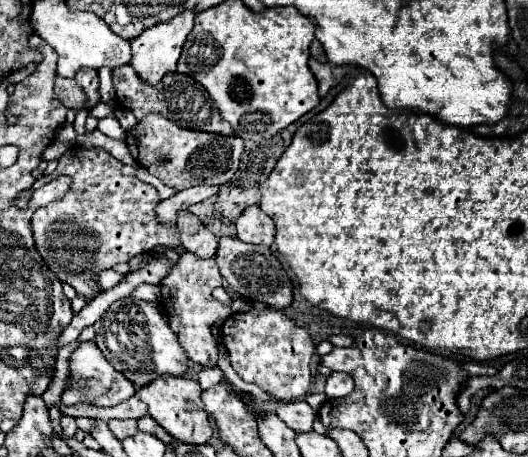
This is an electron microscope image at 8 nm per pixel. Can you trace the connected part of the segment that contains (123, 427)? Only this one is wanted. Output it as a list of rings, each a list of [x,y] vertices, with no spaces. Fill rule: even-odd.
[[[110,420],[108,426],[110,426],[110,430],[114,432],[114,436],[116,436],[118,440],[122,440],[122,438],[138,432],[136,420]]]

